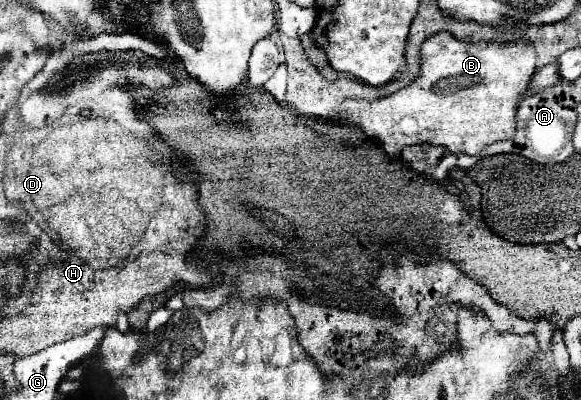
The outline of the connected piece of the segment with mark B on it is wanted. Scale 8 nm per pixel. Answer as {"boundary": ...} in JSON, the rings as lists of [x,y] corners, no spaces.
{"boundary":[[[448,31],[430,35],[420,45],[420,73],[412,83],[402,87],[400,91],[376,99],[376,101],[356,101],[346,99],[338,107],[338,115],[330,119],[330,123],[354,125],[364,131],[368,139],[380,141],[382,149],[388,157],[400,157],[402,149],[408,145],[442,145],[450,153],[466,153],[478,155],[486,145],[514,137],[514,115],[520,101],[520,95],[530,87],[530,79],[536,67],[536,53],[530,43],[518,41],[510,45],[498,43],[462,43],[454,39]]]}

